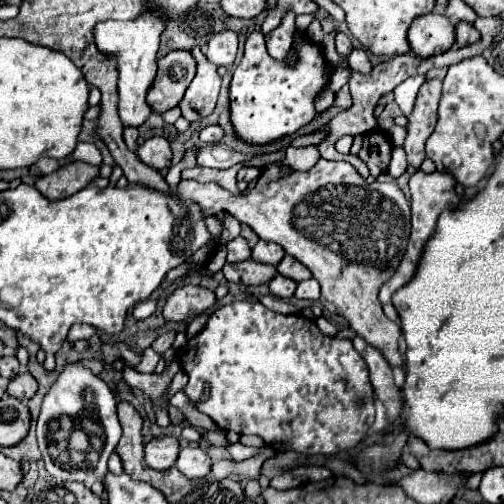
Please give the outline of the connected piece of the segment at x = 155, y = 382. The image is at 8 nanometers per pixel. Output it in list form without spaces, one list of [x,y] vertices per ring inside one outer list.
[[[174,359],[162,373],[150,373],[150,375],[146,375],[146,373],[138,373],[132,367],[126,367],[124,369],[124,379],[126,379],[126,383],[130,387],[140,389],[158,409],[168,411],[170,405],[168,405],[166,393],[168,393],[168,387],[170,387],[170,383],[172,383],[172,379],[174,379],[174,375],[178,371],[182,371],[182,365],[180,365],[178,359]]]

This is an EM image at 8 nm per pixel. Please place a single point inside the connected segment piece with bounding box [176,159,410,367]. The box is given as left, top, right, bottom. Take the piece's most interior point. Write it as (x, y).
(352, 235)

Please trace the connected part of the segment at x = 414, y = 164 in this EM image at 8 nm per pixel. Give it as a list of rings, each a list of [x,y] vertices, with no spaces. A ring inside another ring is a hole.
[[[438,77],[426,79],[418,91],[414,111],[408,117],[408,137],[404,143],[404,151],[408,157],[408,165],[412,169],[420,169],[420,163],[426,159],[424,143],[436,125],[436,109],[440,93],[442,93],[442,79]]]

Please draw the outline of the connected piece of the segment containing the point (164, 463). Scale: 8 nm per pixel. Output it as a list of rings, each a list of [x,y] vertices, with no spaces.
[[[162,435],[162,437],[152,437],[146,443],[146,463],[152,469],[164,471],[170,469],[176,463],[180,451],[180,443],[178,439],[170,437],[170,435]]]

